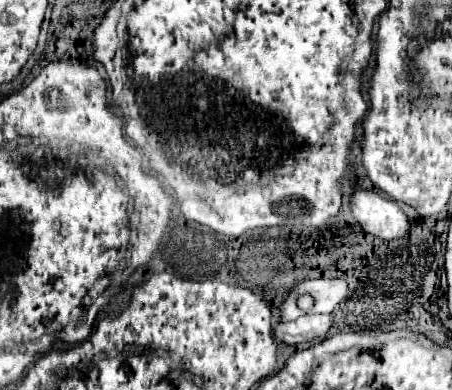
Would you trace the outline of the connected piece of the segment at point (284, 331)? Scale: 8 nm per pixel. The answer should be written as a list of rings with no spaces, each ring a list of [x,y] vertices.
[[[305,314],[293,322],[281,322],[275,328],[277,340],[285,344],[303,344],[323,340],[333,324],[333,314]]]

